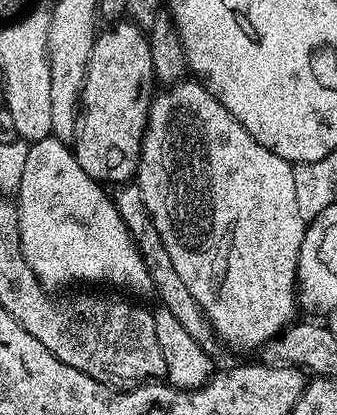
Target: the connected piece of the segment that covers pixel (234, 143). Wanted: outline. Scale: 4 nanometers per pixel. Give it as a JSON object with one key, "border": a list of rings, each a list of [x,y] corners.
{"border":[[[185,79],[179,81],[177,85],[169,85],[161,88],[159,92],[153,96],[152,106],[148,108],[148,129],[144,132],[142,139],[142,147],[140,148],[140,162],[136,168],[134,184],[142,191],[142,199],[146,203],[146,211],[150,215],[150,219],[154,223],[154,227],[158,231],[158,235],[162,239],[162,243],[166,243],[166,251],[170,254],[170,263],[174,263],[174,271],[178,271],[182,283],[186,283],[186,288],[190,291],[190,295],[194,295],[194,299],[198,303],[198,307],[202,307],[202,311],[207,315],[208,322],[212,325],[212,330],[216,332],[217,338],[221,342],[224,341],[232,349],[260,349],[263,350],[269,341],[273,341],[279,333],[291,324],[293,324],[295,313],[298,313],[298,302],[296,300],[296,268],[298,267],[298,255],[302,247],[302,239],[304,238],[304,230],[306,222],[298,215],[297,199],[294,196],[294,169],[293,162],[282,159],[278,155],[274,155],[274,151],[270,151],[266,147],[262,147],[262,143],[258,143],[254,139],[254,135],[250,135],[250,131],[246,131],[246,127],[242,127],[242,123],[238,123],[238,119],[234,119],[234,115],[230,115],[230,111],[226,111],[226,107],[222,107],[222,103],[218,103],[218,99],[214,99],[214,95],[210,95],[210,91],[205,85],[201,85],[195,79]]]}

